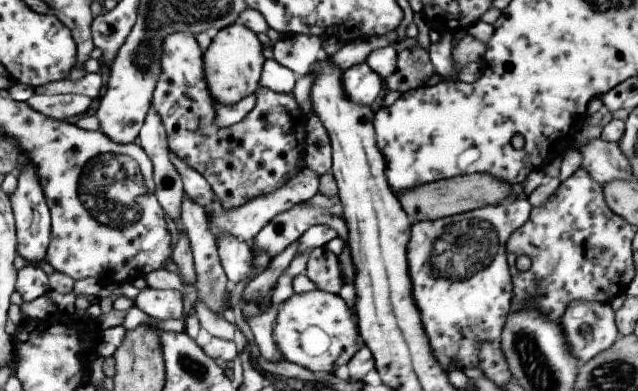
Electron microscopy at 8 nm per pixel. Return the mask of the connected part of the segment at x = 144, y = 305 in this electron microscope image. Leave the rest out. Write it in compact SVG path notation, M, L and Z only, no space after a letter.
M146 287L133 302L135 307L155 319L181 319L183 313L183 295L177 290Z

